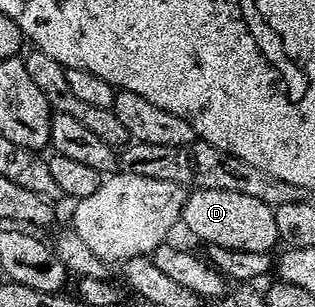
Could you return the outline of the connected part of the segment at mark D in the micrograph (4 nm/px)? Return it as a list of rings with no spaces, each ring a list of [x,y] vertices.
[[[195,189],[187,196],[182,208],[181,224],[194,237],[199,237],[206,245],[219,245],[236,251],[264,251],[270,253],[273,245],[279,244],[276,231],[276,215],[274,208],[268,203],[260,203],[260,199],[252,199],[248,195],[240,195],[240,191],[216,191],[215,189]]]

